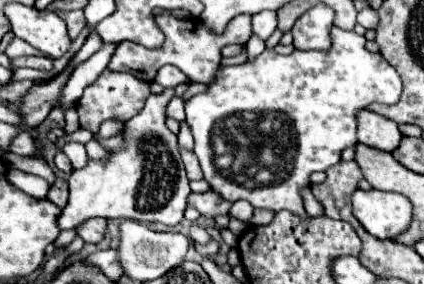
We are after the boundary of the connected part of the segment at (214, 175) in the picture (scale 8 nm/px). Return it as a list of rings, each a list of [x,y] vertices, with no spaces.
[[[338,27],[330,29],[330,39],[332,45],[328,51],[294,51],[290,55],[278,55],[274,49],[266,49],[262,55],[246,61],[244,65],[236,65],[236,67],[224,67],[220,65],[216,71],[214,81],[208,85],[208,89],[204,93],[194,95],[188,105],[186,105],[186,123],[194,135],[194,153],[200,161],[200,167],[204,171],[204,179],[210,183],[210,187],[214,191],[218,191],[222,197],[226,197],[228,201],[238,201],[238,199],[246,199],[248,203],[252,203],[252,207],[260,207],[260,209],[270,209],[274,213],[286,209],[292,211],[300,217],[308,217],[302,205],[302,197],[300,197],[300,189],[306,187],[310,183],[310,173],[314,171],[326,171],[328,167],[336,165],[340,161],[340,153],[344,147],[350,147],[356,143],[356,115],[360,109],[368,107],[370,103],[388,103],[394,105],[400,101],[400,93],[402,93],[402,81],[398,77],[398,73],[392,69],[392,65],[386,65],[386,61],[382,61],[382,57],[378,57],[378,53],[370,53],[366,49],[366,39],[354,31],[344,31]]]

